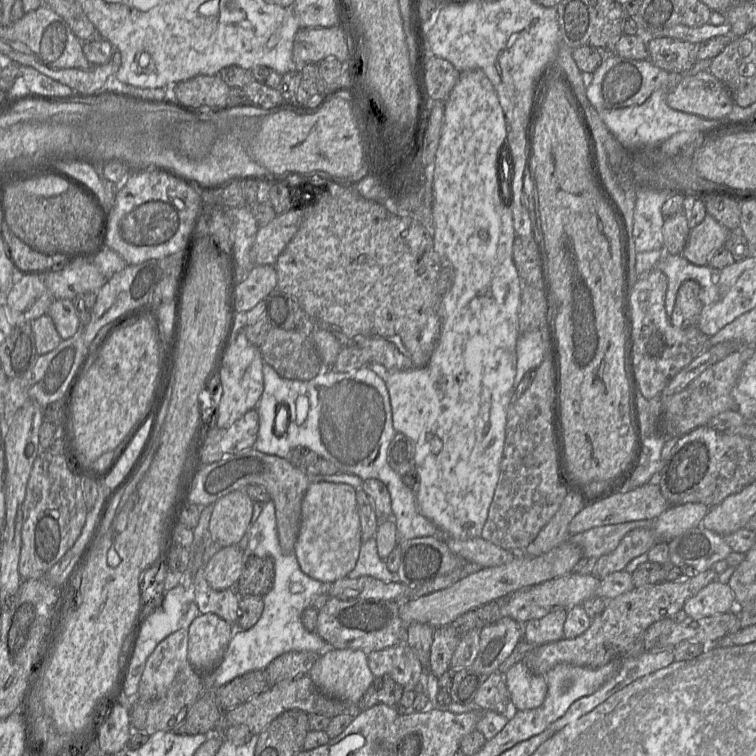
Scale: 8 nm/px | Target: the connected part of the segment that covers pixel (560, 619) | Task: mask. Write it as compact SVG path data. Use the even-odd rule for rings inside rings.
M559 608L540 619L525 622L523 624L523 639L534 647L562 639L567 610Z

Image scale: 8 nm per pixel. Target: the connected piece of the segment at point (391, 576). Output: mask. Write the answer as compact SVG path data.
M375 537L362 542L357 563L348 574L349 578L361 576L371 576L383 582L398 581L396 573L390 572L385 560L380 558Z

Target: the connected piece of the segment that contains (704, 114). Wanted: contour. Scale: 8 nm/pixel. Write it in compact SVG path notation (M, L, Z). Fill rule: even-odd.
M708 70L682 76L668 91L667 105L705 119L724 119L734 105L727 87Z

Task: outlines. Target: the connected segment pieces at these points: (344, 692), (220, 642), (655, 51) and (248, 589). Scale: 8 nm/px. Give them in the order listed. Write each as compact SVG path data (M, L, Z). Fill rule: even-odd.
M332 648L320 653L319 659L309 671L309 676L321 692L342 700L349 706L357 705L375 678L368 666L366 652L343 648Z
M214 613L197 616L188 627L188 661L200 674L211 674L221 662L235 627Z
M653 37L647 41L648 59L670 74L681 74L698 61L699 44L671 37Z
M246 554L242 574L234 588L239 597L264 597L272 588L273 583L273 560Z

